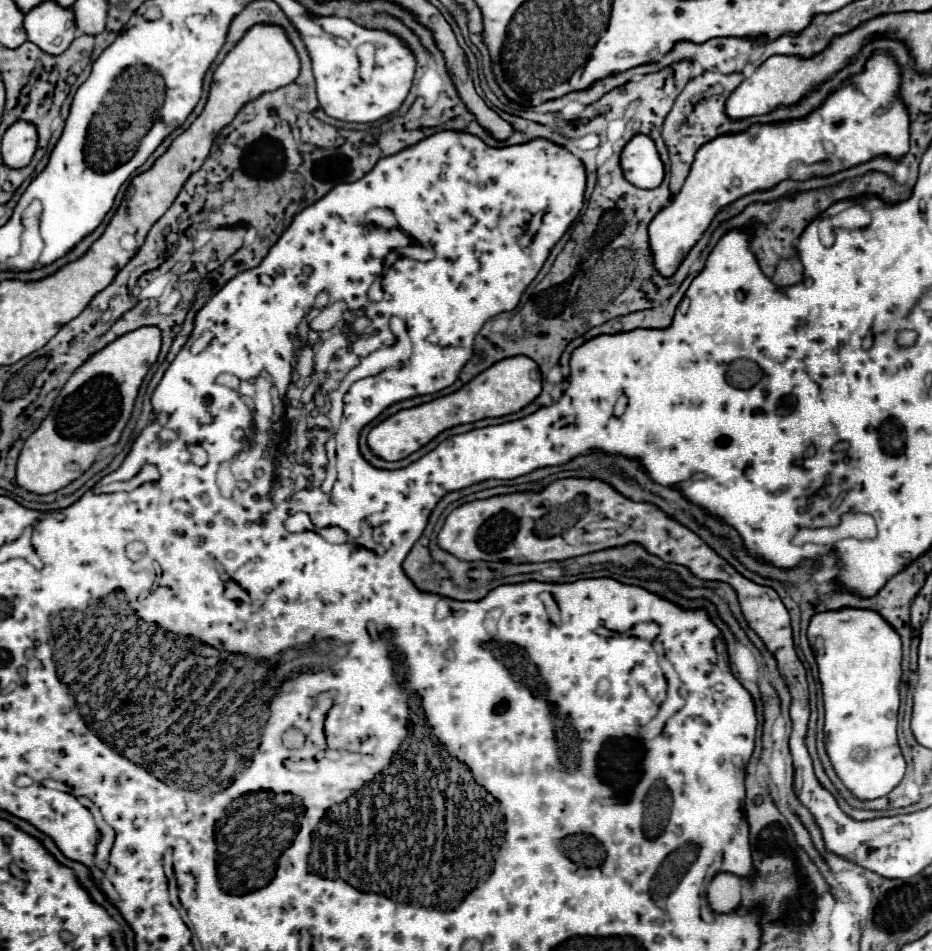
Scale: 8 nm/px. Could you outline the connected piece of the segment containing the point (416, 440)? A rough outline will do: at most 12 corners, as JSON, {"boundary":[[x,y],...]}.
{"boundary":[[505,358],[461,390],[389,416],[371,452],[403,460],[457,424],[519,412],[539,366]]}

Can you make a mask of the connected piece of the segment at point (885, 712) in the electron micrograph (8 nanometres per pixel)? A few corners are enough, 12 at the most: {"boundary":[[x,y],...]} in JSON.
{"boundary":[[877,612],[815,614],[825,748],[855,798],[905,774],[901,638]]}

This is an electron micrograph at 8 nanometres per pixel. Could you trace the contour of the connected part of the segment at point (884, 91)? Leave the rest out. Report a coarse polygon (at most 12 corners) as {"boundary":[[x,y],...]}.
{"boundary":[[879,50],[805,120],[703,144],[649,224],[665,278],[715,214],[783,180],[909,152]]}

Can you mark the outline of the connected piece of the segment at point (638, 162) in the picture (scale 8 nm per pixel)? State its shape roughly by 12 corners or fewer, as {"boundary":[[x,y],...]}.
{"boundary":[[633,136],[621,170],[637,188],[663,182],[663,162],[649,136]]}

